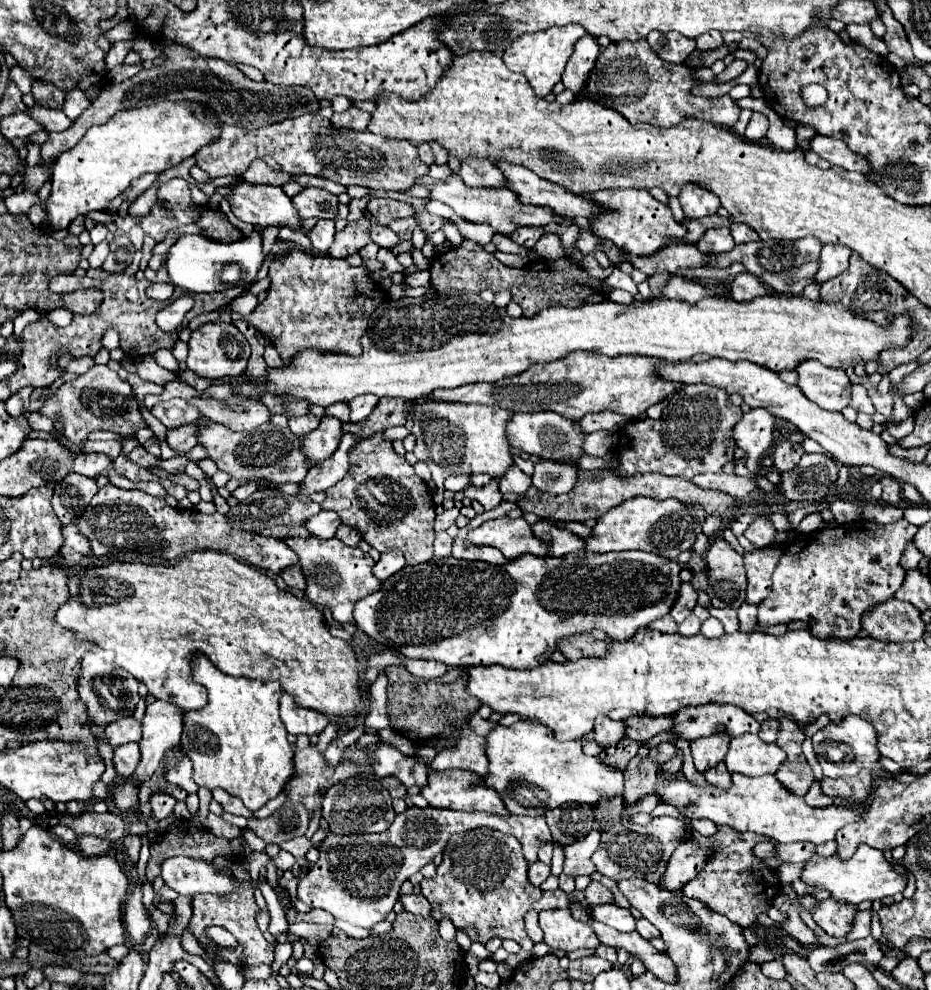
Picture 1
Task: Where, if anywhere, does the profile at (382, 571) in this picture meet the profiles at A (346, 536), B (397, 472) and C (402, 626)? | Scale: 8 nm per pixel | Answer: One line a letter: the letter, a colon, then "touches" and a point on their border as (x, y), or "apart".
A: apart
B: touches (399, 551)
C: touches (394, 573)

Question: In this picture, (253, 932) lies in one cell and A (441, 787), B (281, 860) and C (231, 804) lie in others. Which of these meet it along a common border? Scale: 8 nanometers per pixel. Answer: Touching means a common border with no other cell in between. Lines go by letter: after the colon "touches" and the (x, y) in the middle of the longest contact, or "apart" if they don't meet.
A: apart
B: apart
C: apart

